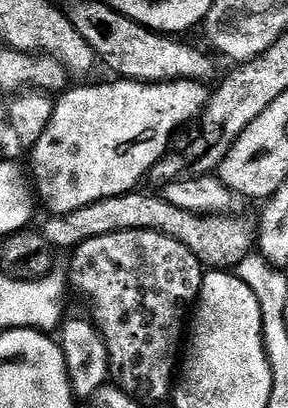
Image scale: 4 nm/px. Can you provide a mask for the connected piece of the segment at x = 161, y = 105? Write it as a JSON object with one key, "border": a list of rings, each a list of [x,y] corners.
{"border":[[[182,77],[164,79],[161,83],[143,83],[141,79],[124,79],[114,80],[115,83],[105,83],[103,85],[81,85],[72,86],[64,90],[55,102],[53,117],[50,118],[49,125],[46,126],[45,132],[35,142],[31,149],[33,154],[33,169],[31,175],[35,184],[35,192],[38,200],[43,202],[52,210],[54,214],[67,214],[83,208],[85,205],[96,203],[99,200],[105,200],[109,197],[127,194],[136,190],[140,184],[139,181],[148,173],[154,170],[156,164],[166,155],[175,134],[188,123],[197,119],[200,112],[207,106],[210,99],[210,88],[205,87],[202,80],[193,77]]]}

